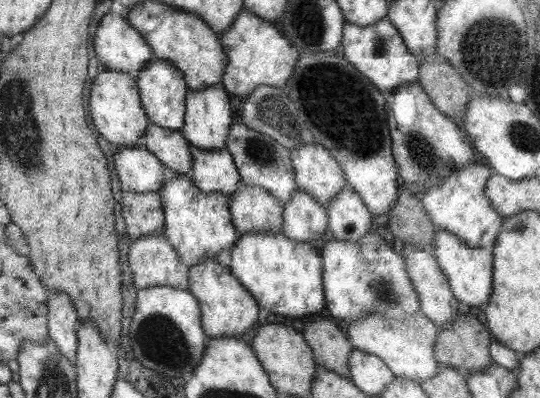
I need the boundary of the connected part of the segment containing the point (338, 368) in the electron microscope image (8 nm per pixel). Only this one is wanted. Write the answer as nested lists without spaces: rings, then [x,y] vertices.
[[[316,316],[308,319],[301,334],[313,352],[317,367],[350,378],[349,358],[353,346],[337,325]]]

